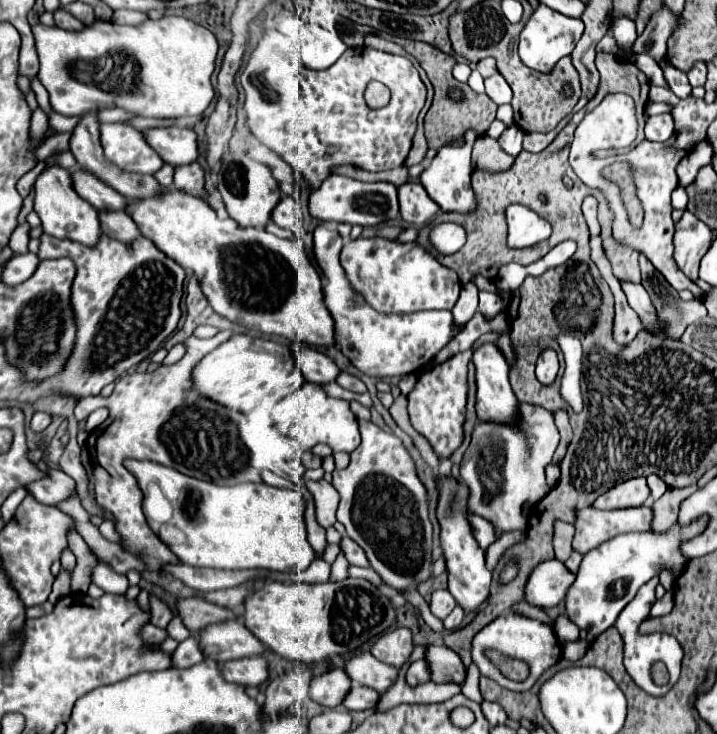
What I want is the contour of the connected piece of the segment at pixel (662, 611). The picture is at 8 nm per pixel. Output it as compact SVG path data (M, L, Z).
M666 591L666 595L654 603L654 617L668 615L668 613L672 611L672 607L674 607L674 601L672 601L672 591Z

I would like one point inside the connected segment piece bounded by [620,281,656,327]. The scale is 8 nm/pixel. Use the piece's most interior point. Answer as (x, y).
(638, 298)

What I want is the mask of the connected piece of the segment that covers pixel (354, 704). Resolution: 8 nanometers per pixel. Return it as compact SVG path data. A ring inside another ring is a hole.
M352 685L346 699L342 701L342 705L350 711L362 711L362 709L370 709L374 707L378 701L378 693L370 687L362 687L362 685Z

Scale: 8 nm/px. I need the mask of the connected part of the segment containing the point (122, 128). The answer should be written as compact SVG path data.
M124 123L100 125L102 147L108 161L118 165L122 171L154 175L162 167L162 159L144 139L144 133Z

